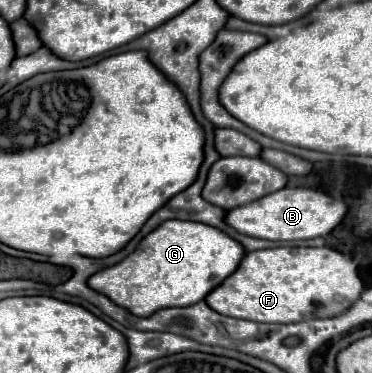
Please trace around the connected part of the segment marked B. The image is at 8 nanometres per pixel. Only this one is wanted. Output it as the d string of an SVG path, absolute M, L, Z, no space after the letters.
M283 187L265 195L253 203L227 211L225 223L243 235L269 239L269 241L303 241L315 237L327 237L345 217L347 205L341 199L333 199L321 189L309 187Z

